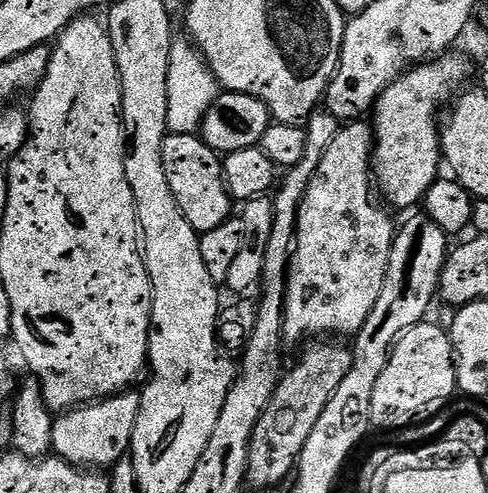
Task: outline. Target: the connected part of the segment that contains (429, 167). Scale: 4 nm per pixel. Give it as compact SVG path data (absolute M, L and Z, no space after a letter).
M448 51L436 60L415 66L398 77L375 100L373 177L378 192L379 189L383 192L382 200L392 210L411 209L418 201L420 204L430 191L431 184L440 180L439 165L441 169L444 155L441 148L441 125L435 122L439 117L439 105L445 104L447 100L450 102L471 77L470 59L455 52Z

